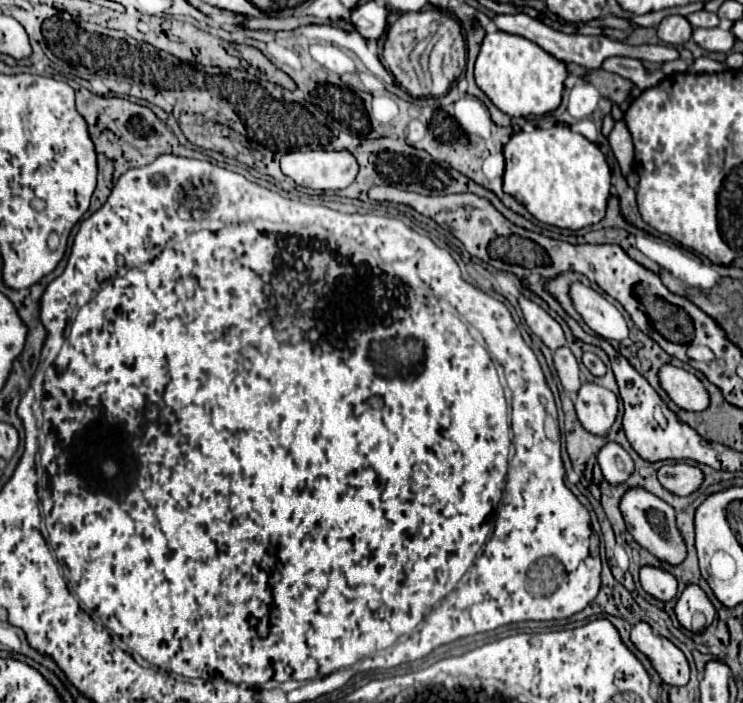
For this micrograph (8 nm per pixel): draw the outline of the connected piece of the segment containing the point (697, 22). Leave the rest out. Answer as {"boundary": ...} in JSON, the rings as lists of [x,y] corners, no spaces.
{"boundary":[[[698,11],[698,13],[690,13],[688,23],[696,29],[696,27],[716,27],[718,25],[718,15],[710,13],[710,11]]]}

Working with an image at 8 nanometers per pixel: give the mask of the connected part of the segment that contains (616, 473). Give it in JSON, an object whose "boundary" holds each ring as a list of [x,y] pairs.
{"boundary":[[[608,441],[600,449],[600,453],[598,453],[598,465],[600,465],[606,481],[610,481],[612,485],[624,483],[630,477],[630,473],[634,471],[632,457],[616,441]]]}

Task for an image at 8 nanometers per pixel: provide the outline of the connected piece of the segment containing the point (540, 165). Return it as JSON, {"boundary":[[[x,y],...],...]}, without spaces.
{"boundary":[[[558,123],[552,129],[534,129],[532,133],[520,131],[510,137],[504,147],[506,171],[504,171],[504,191],[520,201],[538,221],[556,225],[562,229],[584,229],[596,225],[606,213],[606,203],[610,195],[610,167],[602,151],[588,141],[584,135],[574,133],[568,125]]]}

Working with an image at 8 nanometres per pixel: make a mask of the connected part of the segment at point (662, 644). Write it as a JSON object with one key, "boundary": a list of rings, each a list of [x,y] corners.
{"boundary":[[[644,621],[636,623],[630,633],[632,643],[648,655],[662,681],[668,685],[686,685],[690,681],[690,667],[684,653],[666,637],[654,635],[652,627]]]}

